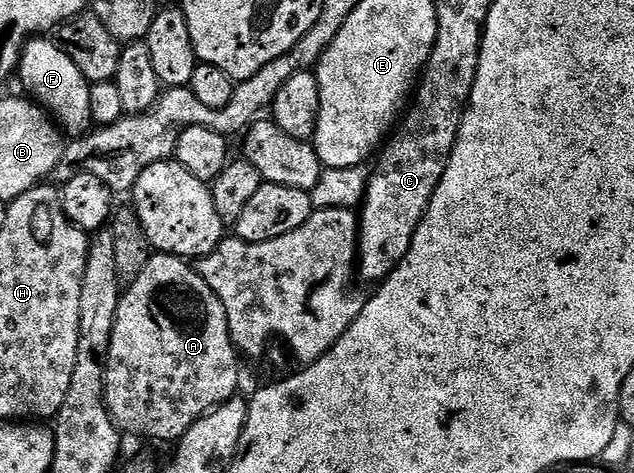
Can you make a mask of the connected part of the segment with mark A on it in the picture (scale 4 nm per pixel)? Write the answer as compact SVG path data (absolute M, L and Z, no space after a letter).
M153 254L152 258L146 261L146 269L138 273L133 283L127 284L126 290L120 296L120 304L114 317L114 327L110 337L110 349L104 364L104 405L108 408L112 422L120 428L121 432L128 434L129 431L140 439L161 439L164 443L170 442L169 444L179 441L186 433L186 429L190 429L190 425L194 425L194 421L201 419L207 411L213 411L218 405L233 398L240 387L240 363L236 360L238 352L232 341L232 334L228 331L226 309L214 293L214 289L206 285L206 281L195 271L195 268L189 264L187 267L184 263L187 262L179 255Z

